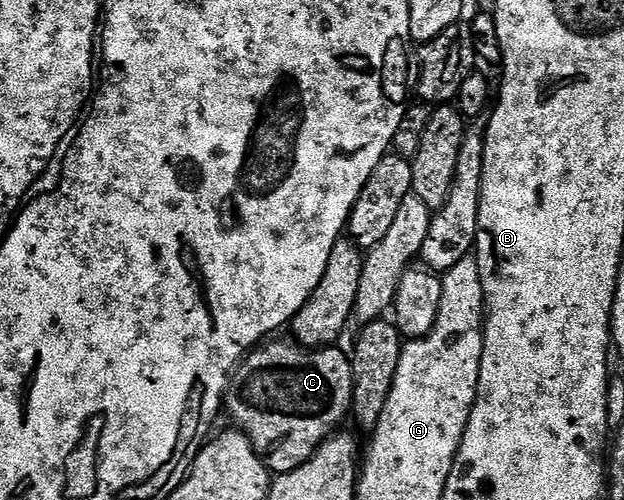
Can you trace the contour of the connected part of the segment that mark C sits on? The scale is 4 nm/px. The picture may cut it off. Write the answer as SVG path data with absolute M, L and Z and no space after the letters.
M268 340L256 347L232 372L228 389L224 392L223 409L232 413L237 427L252 441L258 457L264 460L273 475L285 474L310 460L327 438L341 429L340 421L349 417L352 409L352 360L340 348L301 346L295 341Z

